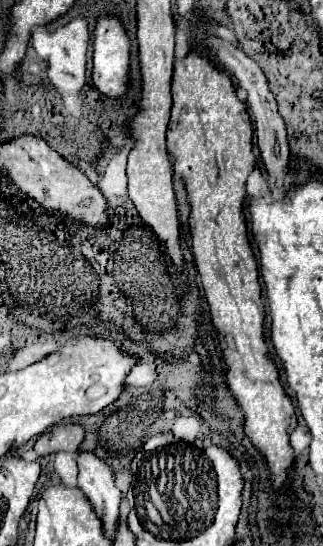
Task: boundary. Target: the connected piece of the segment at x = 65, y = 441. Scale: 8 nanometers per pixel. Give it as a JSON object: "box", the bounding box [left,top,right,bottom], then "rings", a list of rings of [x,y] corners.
{"box":[34,426,84,456],"rings":[[[54,426],[50,428],[48,432],[44,432],[34,448],[38,452],[38,456],[50,456],[54,452],[76,452],[80,442],[84,438],[84,428],[82,426],[72,426],[72,428],[66,428],[66,426]]]}

